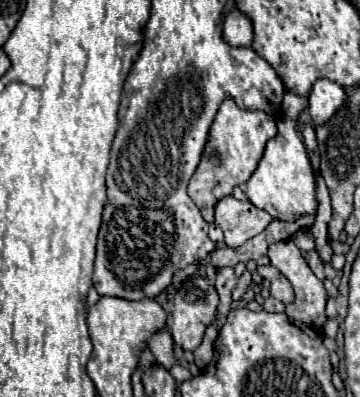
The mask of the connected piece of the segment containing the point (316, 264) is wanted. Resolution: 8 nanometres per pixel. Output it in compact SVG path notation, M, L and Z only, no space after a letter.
M309 251L309 253L303 253L303 255L305 255L309 267L313 269L313 273L315 273L319 279L325 279L325 273L323 273L323 261L321 261L319 253L317 253L317 251Z

